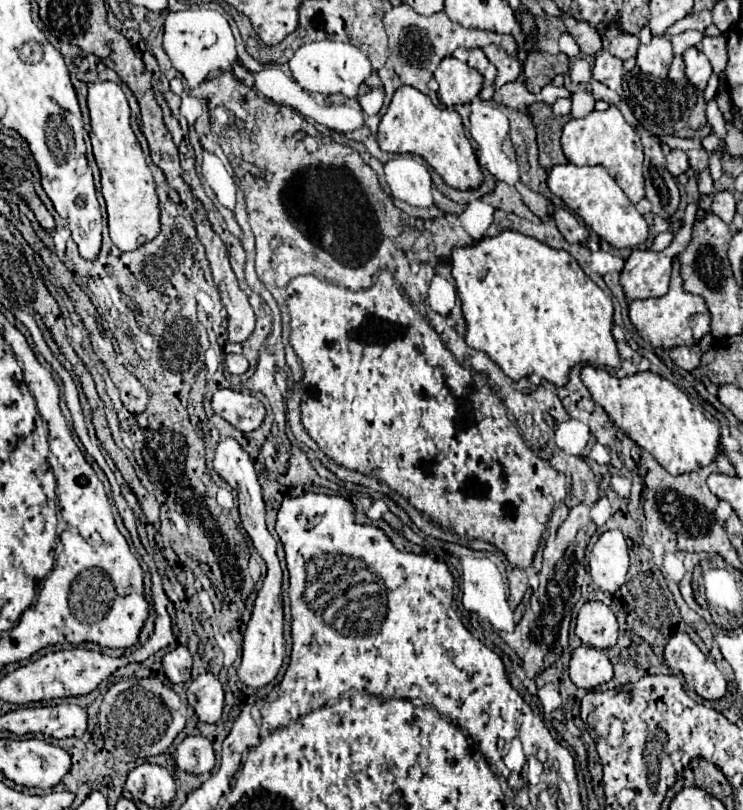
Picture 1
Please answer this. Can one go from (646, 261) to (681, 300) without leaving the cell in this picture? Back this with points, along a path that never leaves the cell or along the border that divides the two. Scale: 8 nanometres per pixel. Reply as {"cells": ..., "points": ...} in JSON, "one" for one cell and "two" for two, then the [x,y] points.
{"cells":"two","points":[[629,301],[664,296],[669,290],[671,273],[673,272],[673,261],[676,258]]}

